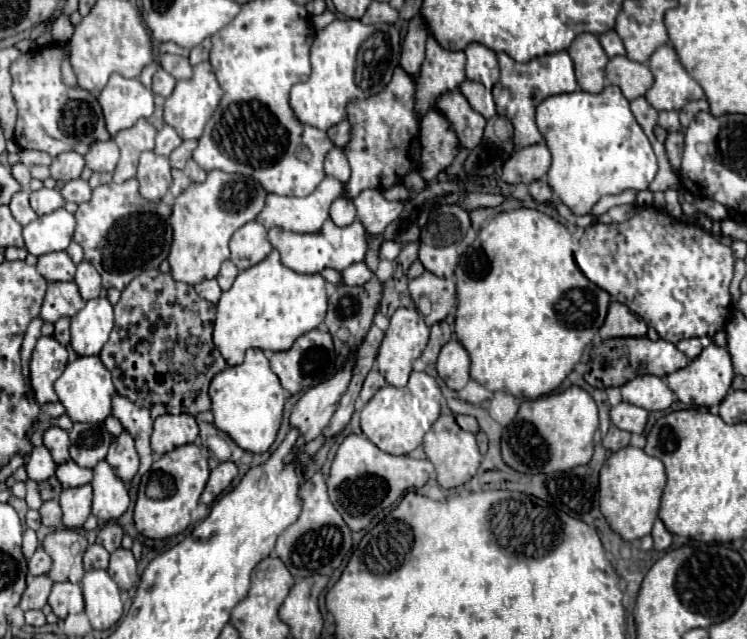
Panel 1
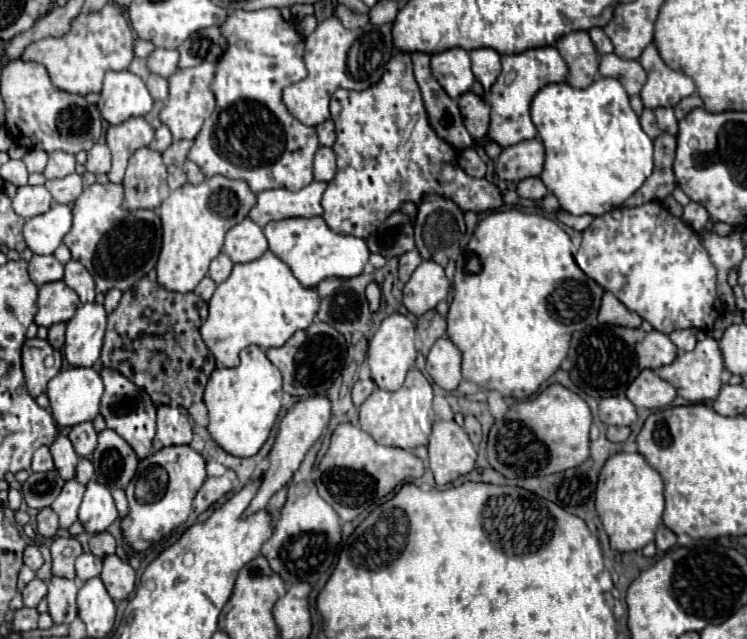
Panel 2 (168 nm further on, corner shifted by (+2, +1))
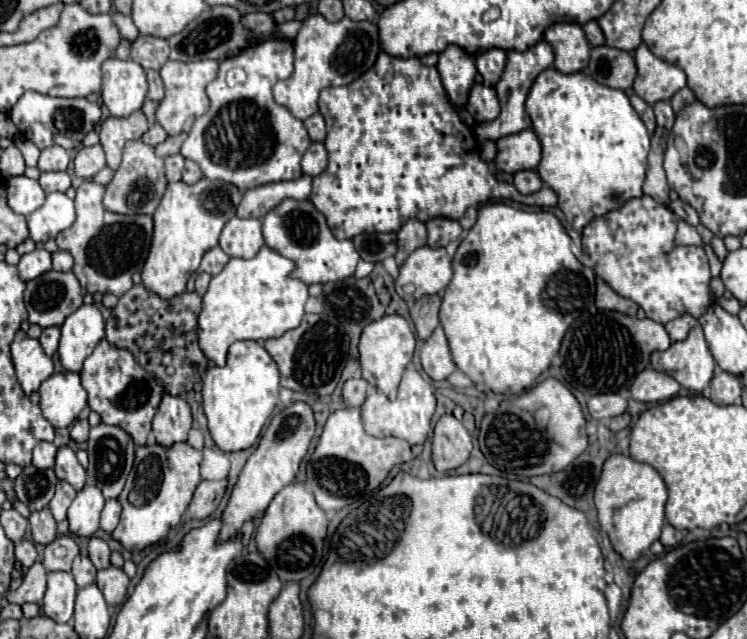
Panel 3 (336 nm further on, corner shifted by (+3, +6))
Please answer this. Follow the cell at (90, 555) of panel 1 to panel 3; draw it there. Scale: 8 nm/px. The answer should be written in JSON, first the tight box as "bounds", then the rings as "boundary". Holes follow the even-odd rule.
{"bounds":[72,556,96,588],"boundary":[[[78,556],[74,560],[74,564],[72,564],[72,576],[74,576],[78,588],[82,588],[86,584],[92,584],[96,580],[96,568],[90,562],[88,556]]]}

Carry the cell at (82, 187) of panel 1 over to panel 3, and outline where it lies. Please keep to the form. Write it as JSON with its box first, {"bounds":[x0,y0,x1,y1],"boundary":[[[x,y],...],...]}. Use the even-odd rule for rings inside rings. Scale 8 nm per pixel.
{"bounds":[38,172,72,194],"boundary":[[[44,172],[38,182],[40,182],[40,186],[44,188],[46,194],[50,194],[50,192],[66,192],[70,188],[70,184],[72,184],[68,172]]]}

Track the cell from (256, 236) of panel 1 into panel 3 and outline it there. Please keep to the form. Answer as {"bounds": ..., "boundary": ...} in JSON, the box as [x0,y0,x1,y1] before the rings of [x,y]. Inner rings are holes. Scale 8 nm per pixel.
{"bounds":[220,216,262,258],"boundary":[[[234,216],[220,234],[220,248],[232,258],[254,258],[262,246],[262,222],[256,218]]]}

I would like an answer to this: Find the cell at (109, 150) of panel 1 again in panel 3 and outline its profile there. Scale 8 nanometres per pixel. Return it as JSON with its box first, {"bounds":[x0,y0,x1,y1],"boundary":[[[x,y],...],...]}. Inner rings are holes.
{"bounds":[74,144,106,180],"boundary":[[[100,144],[90,146],[90,148],[80,148],[80,152],[74,158],[76,176],[86,178],[86,180],[90,180],[104,166],[106,166],[106,158],[104,158],[104,150]]]}

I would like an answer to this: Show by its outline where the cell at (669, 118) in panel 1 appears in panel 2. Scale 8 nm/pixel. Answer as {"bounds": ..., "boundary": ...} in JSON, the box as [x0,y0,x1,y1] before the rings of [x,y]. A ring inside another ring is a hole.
{"bounds":[655,107,677,135],"boundary":[[[659,107],[659,109],[655,109],[655,117],[657,117],[657,123],[659,123],[659,129],[661,131],[671,133],[671,135],[677,135],[677,119],[675,119],[673,109]]]}

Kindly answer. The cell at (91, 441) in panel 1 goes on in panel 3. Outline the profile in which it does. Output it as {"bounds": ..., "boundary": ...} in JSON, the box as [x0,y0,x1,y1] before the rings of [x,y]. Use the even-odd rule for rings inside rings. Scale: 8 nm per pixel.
{"bounds":[70,420,90,444],"boundary":[[[76,420],[76,422],[72,424],[72,428],[70,428],[70,438],[72,438],[74,442],[82,444],[82,442],[88,440],[88,432],[90,432],[88,420]]]}

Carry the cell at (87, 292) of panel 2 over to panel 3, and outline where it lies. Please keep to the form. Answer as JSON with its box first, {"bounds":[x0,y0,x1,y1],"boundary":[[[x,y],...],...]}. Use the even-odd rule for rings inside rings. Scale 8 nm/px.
{"bounds":[52,250,74,272],"boundary":[[[58,250],[56,254],[52,254],[52,268],[60,270],[60,272],[70,272],[74,266],[74,258],[68,252]]]}

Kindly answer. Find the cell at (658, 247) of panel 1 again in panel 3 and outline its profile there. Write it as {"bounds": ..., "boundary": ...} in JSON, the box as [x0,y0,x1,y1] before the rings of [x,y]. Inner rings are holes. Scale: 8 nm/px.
{"bounds":[580,196,712,324],"boundary":[[[650,196],[628,200],[622,208],[594,218],[582,230],[584,252],[580,262],[594,268],[614,292],[634,300],[650,320],[666,324],[682,314],[700,318],[712,306],[710,264],[698,248],[676,246],[676,214],[654,202]],[[606,254],[614,254],[616,262],[606,262]]]}

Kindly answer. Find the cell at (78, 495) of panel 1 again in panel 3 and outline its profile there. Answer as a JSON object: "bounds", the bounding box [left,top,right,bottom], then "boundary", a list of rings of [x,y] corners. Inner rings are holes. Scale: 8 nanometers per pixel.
{"bounds":[48,480,76,522],"boundary":[[[60,480],[58,486],[56,486],[56,494],[54,494],[54,498],[50,500],[50,504],[48,504],[48,508],[50,508],[52,516],[56,518],[56,522],[66,520],[66,510],[68,510],[68,506],[72,504],[74,496],[76,496],[76,490],[74,490],[68,482]]]}

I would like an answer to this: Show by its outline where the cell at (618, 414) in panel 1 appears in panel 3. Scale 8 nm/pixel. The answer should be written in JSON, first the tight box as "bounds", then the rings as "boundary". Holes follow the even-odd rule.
{"bounds":[588,394,628,420],"boundary":[[[596,394],[588,400],[588,412],[594,420],[614,418],[624,414],[628,408],[628,402],[620,394]]]}

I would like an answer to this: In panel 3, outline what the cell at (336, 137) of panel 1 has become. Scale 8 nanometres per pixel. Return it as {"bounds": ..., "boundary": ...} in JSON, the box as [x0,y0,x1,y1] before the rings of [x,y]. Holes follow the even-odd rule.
{"bounds":[304,114,326,142],"boundary":[[[314,114],[314,116],[306,118],[304,126],[306,126],[306,130],[308,130],[308,134],[310,134],[312,140],[324,142],[324,138],[326,138],[326,124],[324,124],[322,114]]]}

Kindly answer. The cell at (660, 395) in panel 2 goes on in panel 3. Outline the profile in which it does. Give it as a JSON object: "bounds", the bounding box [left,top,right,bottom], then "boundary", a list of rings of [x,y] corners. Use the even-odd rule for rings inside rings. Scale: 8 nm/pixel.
{"bounds":[632,368,680,402],"boundary":[[[644,368],[632,384],[632,398],[638,402],[666,402],[674,398],[678,390],[680,384],[672,376],[654,368]]]}

